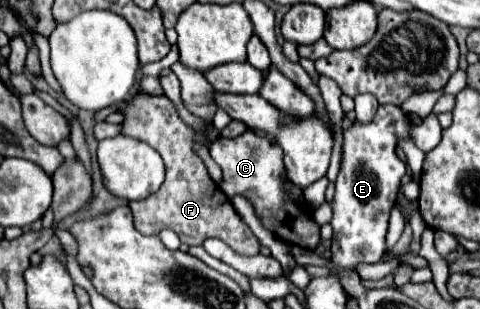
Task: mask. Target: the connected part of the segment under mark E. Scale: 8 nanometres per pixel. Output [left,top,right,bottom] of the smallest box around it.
[332,105,442,269]

